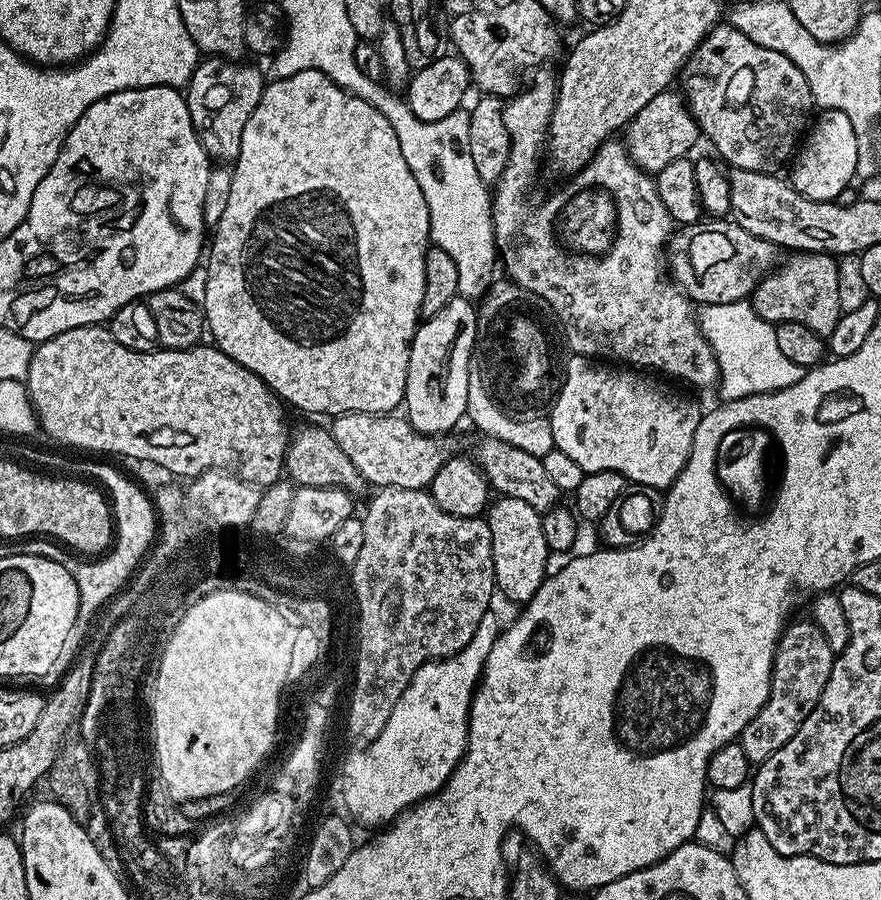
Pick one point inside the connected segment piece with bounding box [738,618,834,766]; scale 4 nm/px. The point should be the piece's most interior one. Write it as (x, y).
(801, 668)

